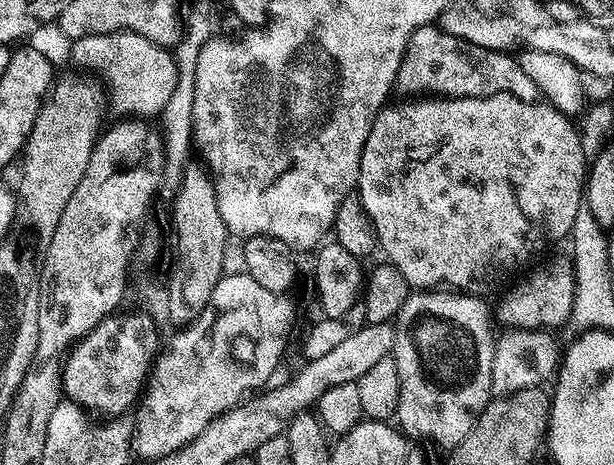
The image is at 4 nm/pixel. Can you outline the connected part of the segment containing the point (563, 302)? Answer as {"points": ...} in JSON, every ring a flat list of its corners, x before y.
{"points":[[568,258,553,259,546,267,536,267,534,266,528,272,530,275,526,279,518,278,504,292,506,295,502,297,501,304,495,307,496,314,499,319,499,314,501,314,501,319,505,322,505,325,554,329,553,327,561,327,564,323,568,324,570,322,575,295,572,262]]}

